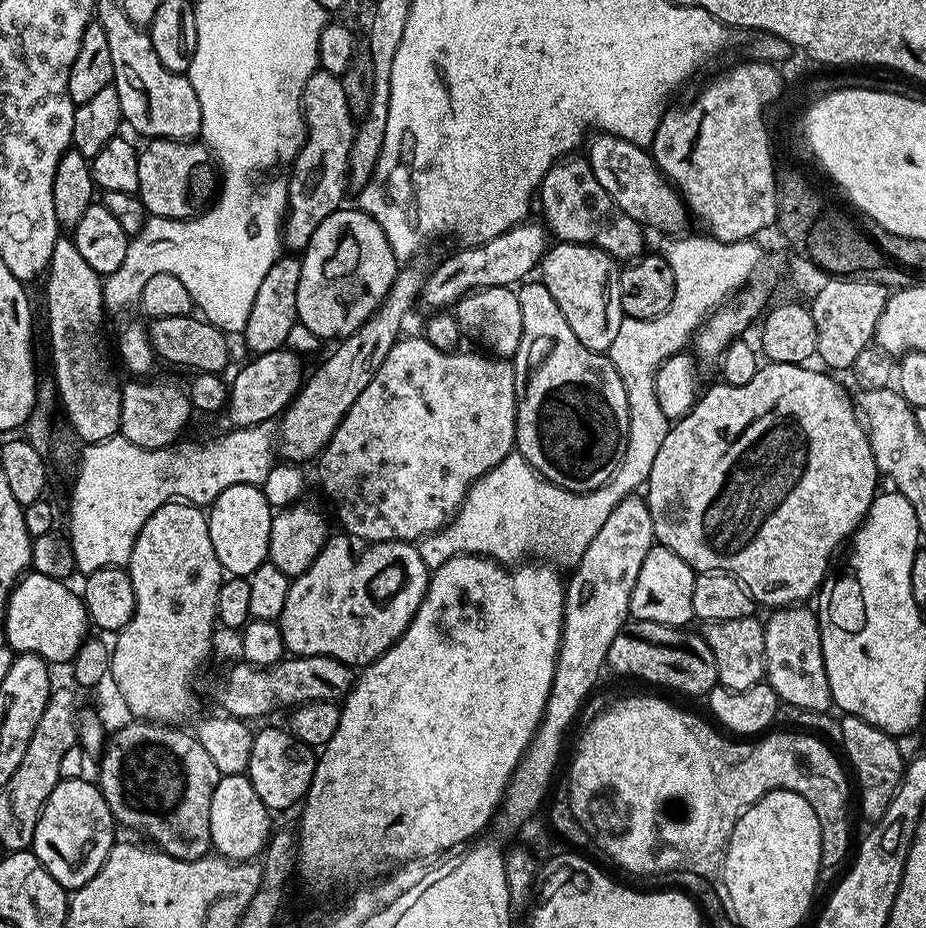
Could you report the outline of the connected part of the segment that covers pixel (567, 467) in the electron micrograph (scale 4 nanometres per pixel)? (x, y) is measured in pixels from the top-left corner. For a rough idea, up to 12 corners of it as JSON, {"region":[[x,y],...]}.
{"region":[[543,282],[522,309],[516,446],[538,475],[598,490],[627,444],[614,362]]}

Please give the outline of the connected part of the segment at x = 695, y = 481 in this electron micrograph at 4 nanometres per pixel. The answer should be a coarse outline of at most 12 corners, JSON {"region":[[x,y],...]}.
{"region":[[824,370],[703,389],[652,535],[765,609],[815,597],[878,473]]}

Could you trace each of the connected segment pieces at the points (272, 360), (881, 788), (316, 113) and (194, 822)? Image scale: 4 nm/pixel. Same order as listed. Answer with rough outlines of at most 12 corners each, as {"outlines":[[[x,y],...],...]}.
{"outlines":[[[287,347],[230,380],[232,428],[275,421],[300,391],[301,357]],[[841,715],[840,744],[868,822],[886,814],[904,774],[895,739]],[[340,77],[306,82],[283,247],[345,203],[354,118]],[[131,722],[98,787],[159,851],[213,851],[221,775],[191,731]]]}

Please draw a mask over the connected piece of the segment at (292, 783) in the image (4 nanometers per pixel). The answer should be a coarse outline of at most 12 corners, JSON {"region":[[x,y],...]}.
{"region":[[291,732],[253,735],[246,773],[272,814],[295,809],[318,759]]}

